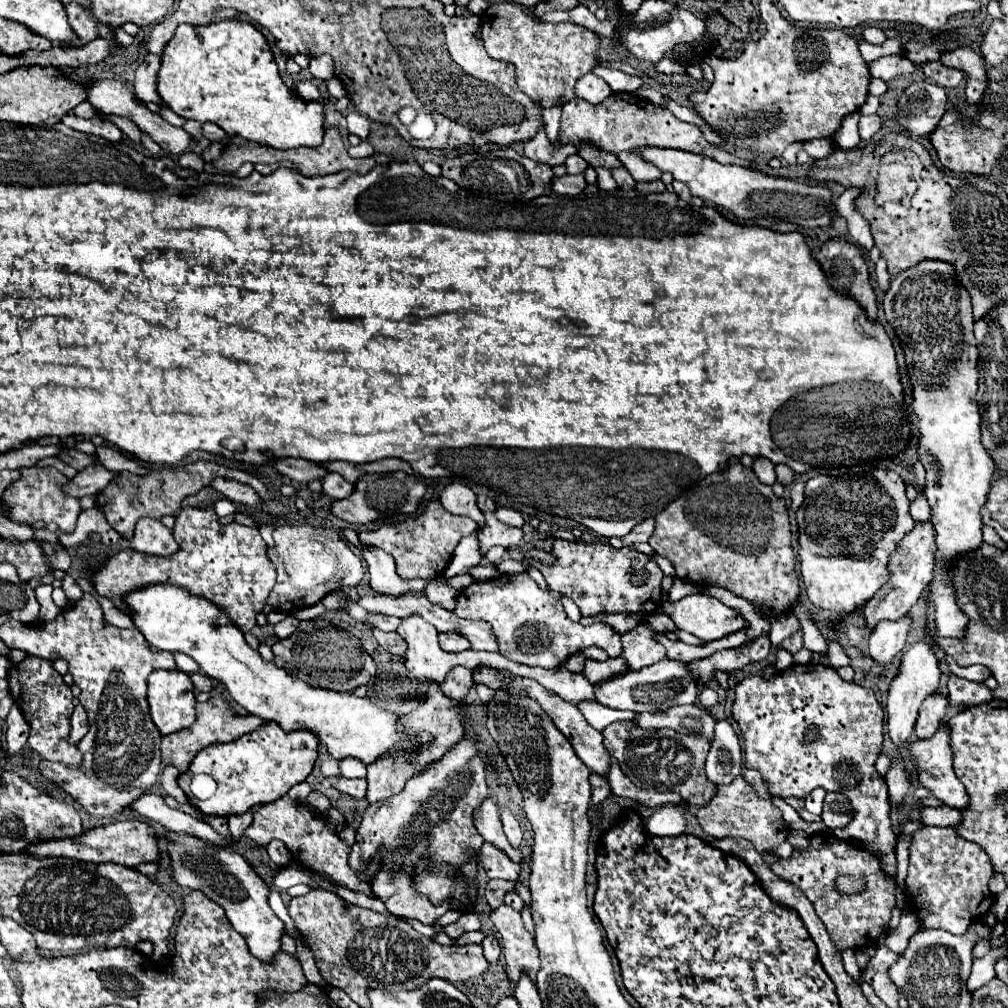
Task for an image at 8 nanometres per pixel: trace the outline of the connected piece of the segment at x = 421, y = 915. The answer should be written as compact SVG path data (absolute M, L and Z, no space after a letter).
M460 739L458 745L436 761L436 765L430 765L424 773L412 777L398 795L382 803L368 805L360 819L360 827L356 829L356 843L352 845L348 857L352 871L356 871L358 877L364 877L364 867L378 857L380 871L368 879L370 893L396 917L436 925L438 917L446 911L472 911L472 905L462 905L454 899L434 905L426 895L416 891L414 869L422 857L428 857L428 863L450 865L454 869L454 877L460 877L460 867L470 861L470 851L476 853L484 843L474 827L472 815L486 797L486 763L478 757L478 751L470 739Z

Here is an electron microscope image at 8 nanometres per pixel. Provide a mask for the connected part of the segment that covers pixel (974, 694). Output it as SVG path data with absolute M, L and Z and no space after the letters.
M956 675L948 677L948 701L950 705L982 705L992 699L992 689L988 689L984 683L974 683Z

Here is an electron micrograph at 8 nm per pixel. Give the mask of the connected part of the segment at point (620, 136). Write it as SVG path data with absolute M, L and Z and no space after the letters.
M612 93L608 97L608 101L604 101L600 105L592 105L584 99L574 99L574 101L566 103L562 109L560 137L564 143L572 143L572 145L576 145L580 141L590 141L610 153L634 151L634 149L642 149L642 147L666 147L666 149L682 149L682 151L690 151L690 153L700 153L700 155L706 155L720 163L750 167L748 161L738 159L716 145L710 145L696 125L684 123L684 121L676 119L670 111L656 107L656 105L648 103L646 99L632 95L632 93Z

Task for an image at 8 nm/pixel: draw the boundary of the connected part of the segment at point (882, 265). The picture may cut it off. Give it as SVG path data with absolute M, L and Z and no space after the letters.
M880 257L878 263L876 263L876 281L878 281L878 285L880 285L882 291L886 291L888 285L890 285L890 275L888 275L888 271L886 271L886 261L884 261L882 257Z

